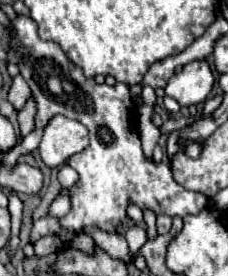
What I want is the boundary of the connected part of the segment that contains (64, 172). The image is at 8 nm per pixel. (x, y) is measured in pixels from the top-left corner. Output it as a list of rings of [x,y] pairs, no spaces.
[[[65,164],[65,166],[59,168],[59,182],[61,182],[63,188],[71,188],[77,180],[79,180],[79,174],[69,164]]]

